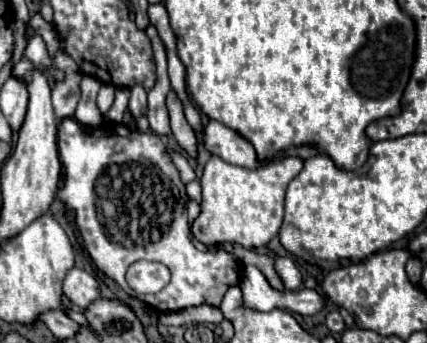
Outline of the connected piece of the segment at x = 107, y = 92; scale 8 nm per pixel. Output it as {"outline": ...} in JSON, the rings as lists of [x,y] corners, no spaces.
{"outline":[[[103,83],[101,89],[99,89],[99,95],[97,95],[97,107],[101,109],[101,113],[105,115],[109,111],[109,107],[113,105],[113,93],[115,93],[115,87],[109,85],[109,83]]]}

